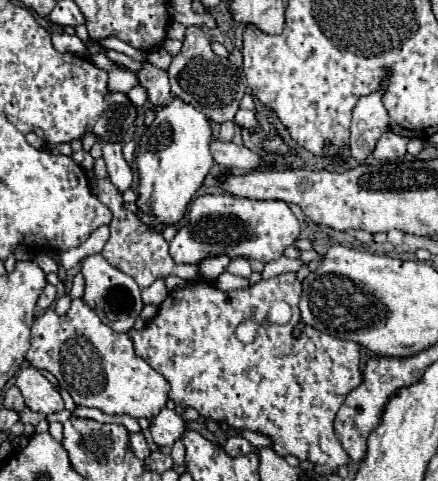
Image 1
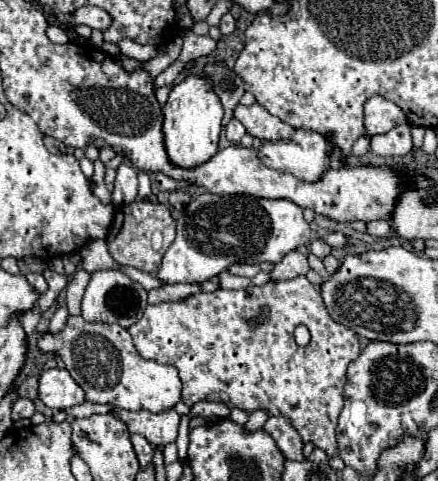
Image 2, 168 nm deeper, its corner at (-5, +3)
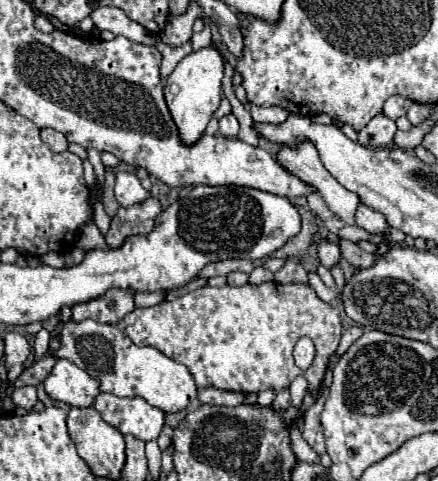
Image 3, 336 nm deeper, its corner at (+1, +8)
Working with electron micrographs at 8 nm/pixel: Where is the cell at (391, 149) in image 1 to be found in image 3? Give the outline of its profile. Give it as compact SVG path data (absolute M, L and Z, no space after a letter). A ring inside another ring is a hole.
M376 114L362 130L358 130L358 142L366 148L380 148L390 146L396 132L394 120L388 120L382 114Z

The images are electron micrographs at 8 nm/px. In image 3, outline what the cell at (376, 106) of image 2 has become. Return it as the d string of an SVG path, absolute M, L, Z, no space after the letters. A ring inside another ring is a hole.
M390 96L390 98L386 100L382 112L384 112L388 118L396 120L396 118L400 118L400 116L406 116L406 112L408 112L408 108L410 108L412 104L414 104L414 102L408 100L408 98L404 98L404 96Z

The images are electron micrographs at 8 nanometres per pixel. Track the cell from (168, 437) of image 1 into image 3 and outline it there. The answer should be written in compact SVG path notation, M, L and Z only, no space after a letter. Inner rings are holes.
M102 392L94 408L100 416L122 434L132 434L138 440L156 440L164 428L164 412L150 406L144 398L120 398Z

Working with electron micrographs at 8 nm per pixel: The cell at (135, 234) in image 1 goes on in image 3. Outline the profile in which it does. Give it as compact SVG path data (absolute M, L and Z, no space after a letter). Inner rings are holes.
M152 196L132 208L120 208L110 222L108 234L104 236L106 244L110 248L118 248L128 236L148 234L154 228L154 220L160 212L162 212L160 202Z

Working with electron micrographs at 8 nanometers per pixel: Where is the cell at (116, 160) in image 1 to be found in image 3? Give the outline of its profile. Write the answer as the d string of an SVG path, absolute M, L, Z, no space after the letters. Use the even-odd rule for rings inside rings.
M116 172L114 192L116 192L118 204L124 206L124 208L128 208L132 204L140 204L140 202L144 202L150 196L148 190L142 188L140 180L132 172Z

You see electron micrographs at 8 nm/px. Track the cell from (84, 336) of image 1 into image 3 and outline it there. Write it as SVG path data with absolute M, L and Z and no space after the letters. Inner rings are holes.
M94 320L66 322L62 324L62 346L56 352L58 358L72 360L76 366L86 370L92 378L100 380L102 392L116 396L142 396L148 404L160 408L166 414L184 410L192 400L198 398L198 388L190 370L164 356L152 346L136 346L126 334L112 324L100 324Z

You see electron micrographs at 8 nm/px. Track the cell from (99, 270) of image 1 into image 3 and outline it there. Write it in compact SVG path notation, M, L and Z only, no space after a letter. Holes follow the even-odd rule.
M114 288L108 290L102 298L72 306L72 320L80 322L92 318L102 324L118 324L132 310L134 310L134 292Z

